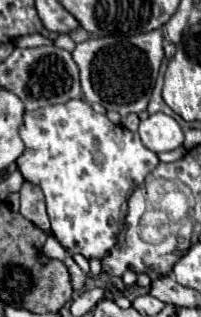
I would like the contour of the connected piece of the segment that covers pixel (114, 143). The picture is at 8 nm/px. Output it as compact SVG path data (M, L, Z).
M80 98L26 112L20 138L26 144L26 150L18 158L18 170L24 180L42 188L56 240L68 252L80 252L86 258L102 260L116 244L116 238L124 226L126 200L130 198L130 192L158 166L158 156L142 144L136 132L112 124L106 116L96 114L90 104Z

